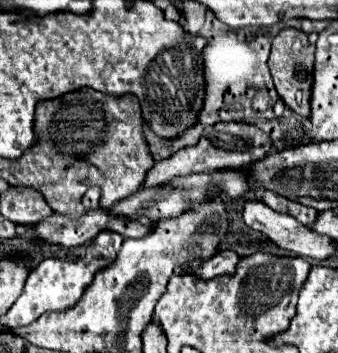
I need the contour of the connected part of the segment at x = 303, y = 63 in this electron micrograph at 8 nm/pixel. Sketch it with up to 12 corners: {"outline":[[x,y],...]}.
{"outline":[[282,29],[268,59],[288,109],[310,119],[314,45]]}

